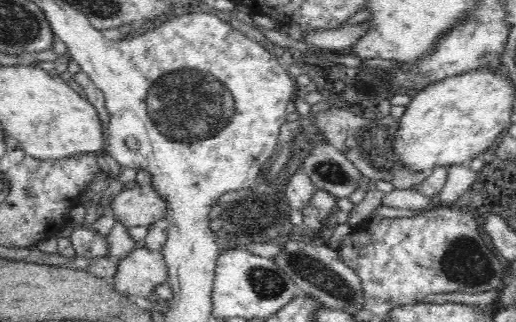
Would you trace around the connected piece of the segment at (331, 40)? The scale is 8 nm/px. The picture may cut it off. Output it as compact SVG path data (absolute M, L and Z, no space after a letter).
M365 23L345 24L336 30L317 30L316 32L303 32L302 40L311 48L318 46L332 52L347 51L350 45L358 42L368 32Z

